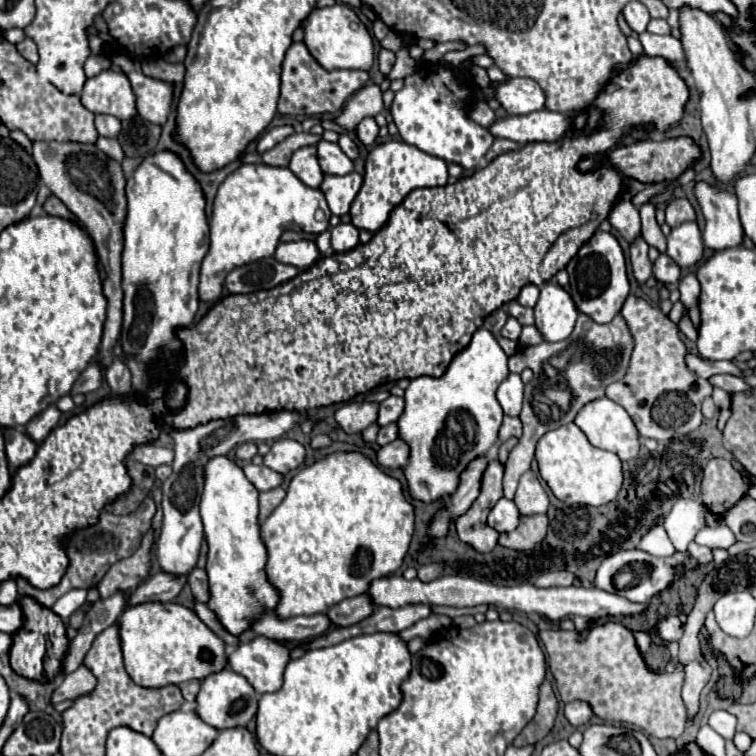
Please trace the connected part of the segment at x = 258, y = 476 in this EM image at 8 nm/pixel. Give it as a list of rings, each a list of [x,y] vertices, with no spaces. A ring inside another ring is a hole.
[[[249,463],[249,465],[243,467],[243,473],[245,473],[245,477],[255,485],[257,491],[275,489],[275,487],[279,487],[281,481],[283,481],[283,475],[271,471],[271,469],[265,467],[265,465],[253,465],[253,463]]]

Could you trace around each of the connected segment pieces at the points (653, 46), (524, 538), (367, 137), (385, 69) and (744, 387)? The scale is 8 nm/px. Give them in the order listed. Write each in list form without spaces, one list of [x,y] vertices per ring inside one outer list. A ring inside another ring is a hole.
[[[645,31],[639,35],[639,41],[643,45],[641,55],[663,57],[667,61],[685,61],[685,49],[681,47],[681,41],[671,35],[653,35]]]
[[[547,515],[521,517],[515,531],[501,533],[499,545],[507,547],[507,549],[515,549],[515,551],[531,551],[535,545],[539,545],[539,537],[541,537],[541,541],[545,539],[547,527],[549,527]]]
[[[367,117],[363,119],[359,125],[357,125],[357,139],[363,143],[363,145],[371,145],[379,135],[379,125],[375,119]]]
[[[381,48],[378,53],[378,65],[381,73],[385,76],[388,75],[395,63],[395,60],[396,57],[394,52]]]
[[[715,375],[715,377],[709,379],[709,383],[713,387],[719,387],[719,389],[727,391],[729,395],[733,395],[733,393],[751,393],[753,391],[743,379],[733,377],[733,375]]]

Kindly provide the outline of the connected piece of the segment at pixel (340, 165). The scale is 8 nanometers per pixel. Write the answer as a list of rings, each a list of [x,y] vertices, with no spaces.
[[[319,141],[317,157],[319,157],[319,165],[325,175],[347,175],[353,171],[353,161],[341,151],[337,143]]]

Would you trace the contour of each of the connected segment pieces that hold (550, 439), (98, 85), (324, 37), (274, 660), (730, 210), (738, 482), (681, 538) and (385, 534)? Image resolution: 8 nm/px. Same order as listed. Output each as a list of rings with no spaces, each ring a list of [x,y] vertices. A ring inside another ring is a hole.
[[[575,423],[545,433],[537,443],[535,459],[539,463],[539,473],[551,487],[553,495],[569,506],[601,507],[617,499],[617,493],[623,485],[621,459],[617,459],[617,455],[613,455],[611,451],[593,447]]]
[[[105,69],[101,75],[87,79],[81,91],[81,103],[93,113],[115,115],[117,119],[131,119],[137,113],[137,97],[125,73]]]
[[[337,3],[333,7],[313,9],[311,15],[303,21],[305,27],[305,45],[311,51],[311,55],[325,67],[325,69],[365,69],[369,71],[375,59],[375,47],[373,39],[367,31],[367,27],[361,23],[357,13],[345,5]]]
[[[257,635],[249,643],[239,643],[227,659],[229,667],[243,675],[253,689],[263,695],[281,689],[283,671],[291,661],[291,649],[279,641]]]
[[[697,181],[693,187],[695,199],[705,217],[703,243],[713,251],[737,247],[743,241],[743,227],[739,223],[737,197],[723,191],[717,183]]]
[[[711,459],[703,471],[701,485],[703,483],[707,483],[709,489],[709,495],[703,495],[703,503],[715,515],[723,515],[729,507],[733,507],[747,489],[741,473],[735,471],[727,459]]]
[[[679,499],[671,509],[671,513],[665,517],[663,527],[677,551],[687,553],[689,543],[693,541],[697,531],[705,525],[703,511],[705,511],[703,503],[693,499]]]
[[[335,451],[301,469],[289,483],[283,503],[261,525],[267,547],[267,577],[281,591],[275,613],[281,619],[325,613],[331,605],[367,591],[373,579],[395,573],[409,549],[415,529],[415,507],[407,499],[399,479],[387,475],[361,451]]]

